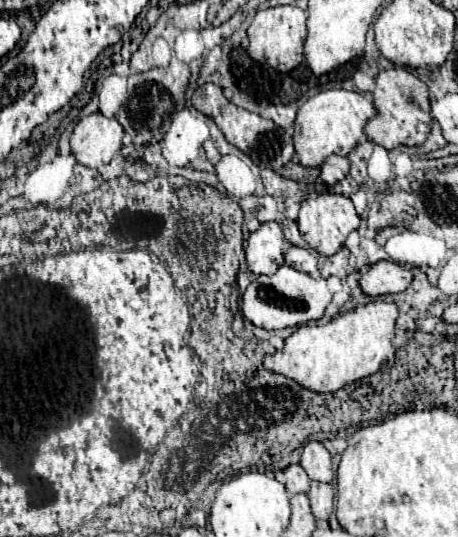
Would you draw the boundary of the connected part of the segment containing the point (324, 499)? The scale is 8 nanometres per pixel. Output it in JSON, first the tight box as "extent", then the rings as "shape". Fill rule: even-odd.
{"extent":[307,481,335,521],"shape":[[[313,481],[307,495],[311,499],[311,511],[313,511],[315,519],[325,519],[327,521],[329,515],[333,513],[333,497],[335,497],[333,485]]]}

